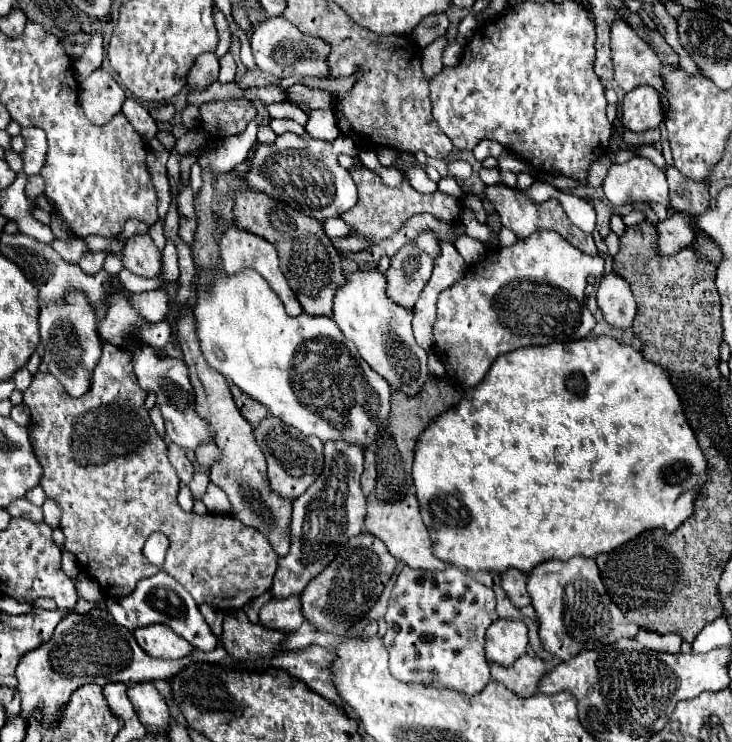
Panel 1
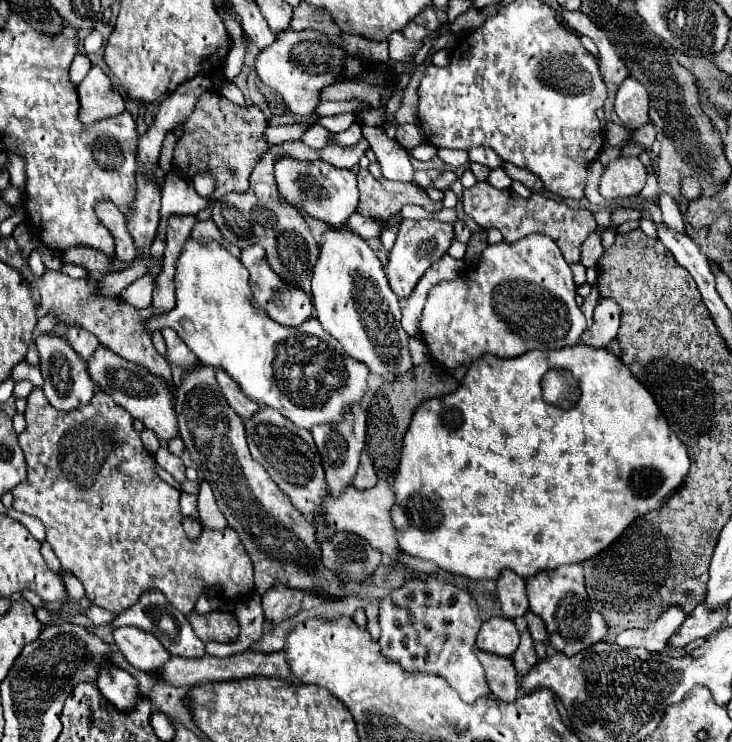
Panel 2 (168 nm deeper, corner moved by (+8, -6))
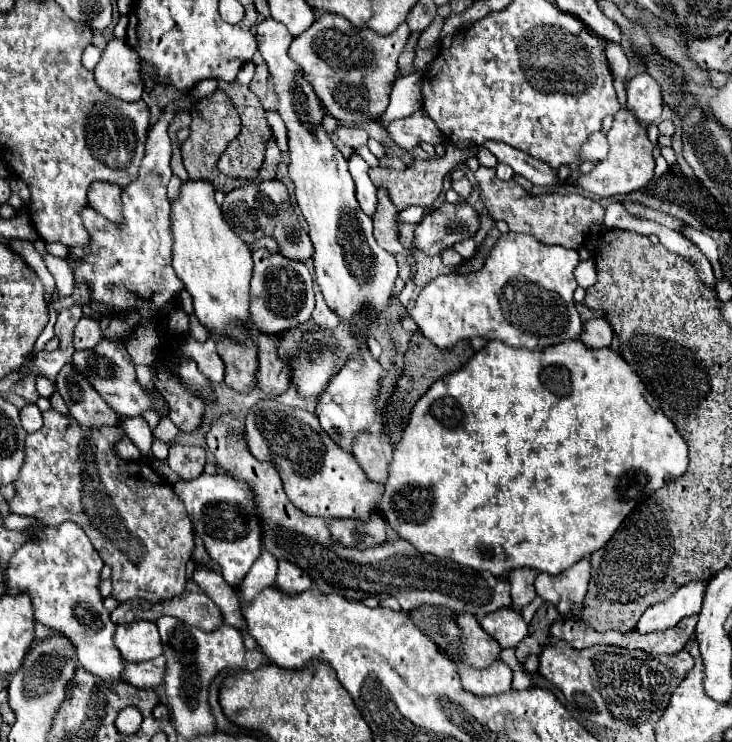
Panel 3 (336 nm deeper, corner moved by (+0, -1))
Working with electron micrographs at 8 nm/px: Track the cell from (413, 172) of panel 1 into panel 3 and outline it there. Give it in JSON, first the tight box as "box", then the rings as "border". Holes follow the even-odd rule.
{"box":[452,176,472,200],"border":[[[464,176],[462,180],[452,182],[452,190],[456,190],[456,194],[458,194],[462,200],[466,200],[466,198],[472,194],[472,182]]]}

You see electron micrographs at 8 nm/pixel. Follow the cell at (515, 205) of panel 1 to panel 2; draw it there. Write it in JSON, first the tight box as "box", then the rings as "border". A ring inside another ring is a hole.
{"box":[464,181,596,263],"border":[[[486,181],[464,189],[464,211],[484,229],[498,229],[504,235],[504,243],[516,243],[530,233],[542,233],[556,241],[566,263],[580,263],[582,243],[596,229],[596,221],[588,209],[570,209],[562,201],[548,199],[540,193],[532,193],[530,199],[520,197],[512,189],[494,189]]]}

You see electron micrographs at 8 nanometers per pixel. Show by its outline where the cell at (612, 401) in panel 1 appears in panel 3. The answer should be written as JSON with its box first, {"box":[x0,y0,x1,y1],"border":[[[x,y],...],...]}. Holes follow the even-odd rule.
{"box":[380,340,688,576],"border":[[[490,340],[482,350],[478,350],[466,366],[458,372],[446,374],[414,404],[410,422],[406,424],[400,442],[394,446],[392,462],[388,468],[388,480],[384,486],[380,512],[386,524],[406,542],[410,542],[418,552],[450,558],[462,566],[474,570],[486,570],[494,576],[508,574],[514,568],[534,568],[546,574],[560,574],[570,568],[580,558],[602,548],[618,530],[622,520],[634,510],[636,502],[662,488],[668,480],[682,476],[688,466],[688,450],[684,438],[678,434],[676,426],[658,410],[652,394],[642,386],[642,380],[626,366],[620,354],[610,348],[592,350],[582,346],[580,340],[568,340],[556,346],[526,350],[510,348],[500,340]]]}

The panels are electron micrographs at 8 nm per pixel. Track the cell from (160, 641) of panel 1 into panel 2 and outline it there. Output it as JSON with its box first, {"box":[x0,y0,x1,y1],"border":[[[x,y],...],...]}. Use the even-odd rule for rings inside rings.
{"box":[114,627,172,673],"border":[[[136,627],[114,629],[114,641],[126,661],[146,673],[158,671],[172,657],[154,635]]]}

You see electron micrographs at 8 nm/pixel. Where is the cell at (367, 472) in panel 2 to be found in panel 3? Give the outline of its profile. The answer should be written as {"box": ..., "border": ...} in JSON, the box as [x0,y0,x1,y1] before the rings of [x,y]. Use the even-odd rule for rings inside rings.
{"box":[352,432,388,484],"border":[[[360,432],[352,442],[352,454],[364,468],[368,480],[384,484],[388,474],[388,458],[384,456],[380,438],[372,432]]]}

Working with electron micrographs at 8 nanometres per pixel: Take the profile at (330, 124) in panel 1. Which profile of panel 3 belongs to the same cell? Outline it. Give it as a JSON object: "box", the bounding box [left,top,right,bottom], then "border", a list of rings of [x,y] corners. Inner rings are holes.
{"box":[290,14,410,126],"border":[[[322,14],[314,26],[294,38],[290,56],[302,66],[328,114],[348,126],[364,126],[368,122],[378,122],[388,108],[398,56],[404,50],[408,36],[410,28],[406,24],[400,24],[388,36],[380,36],[370,28],[352,26],[344,16]]]}

